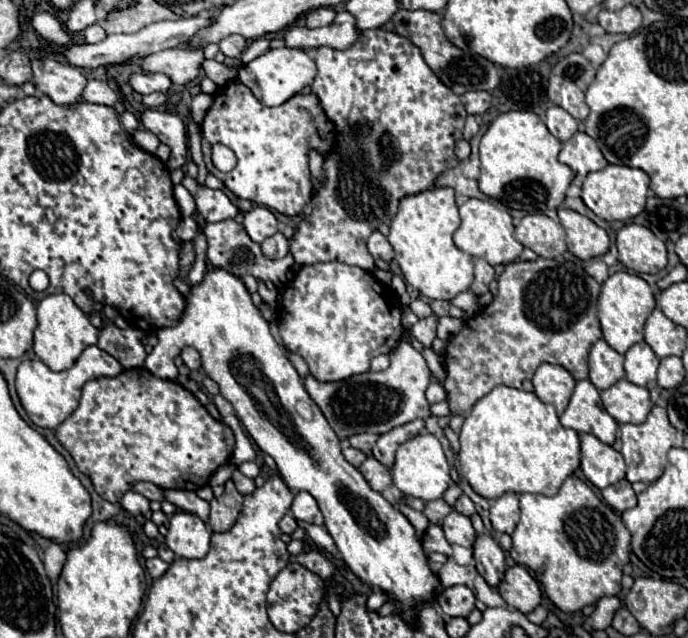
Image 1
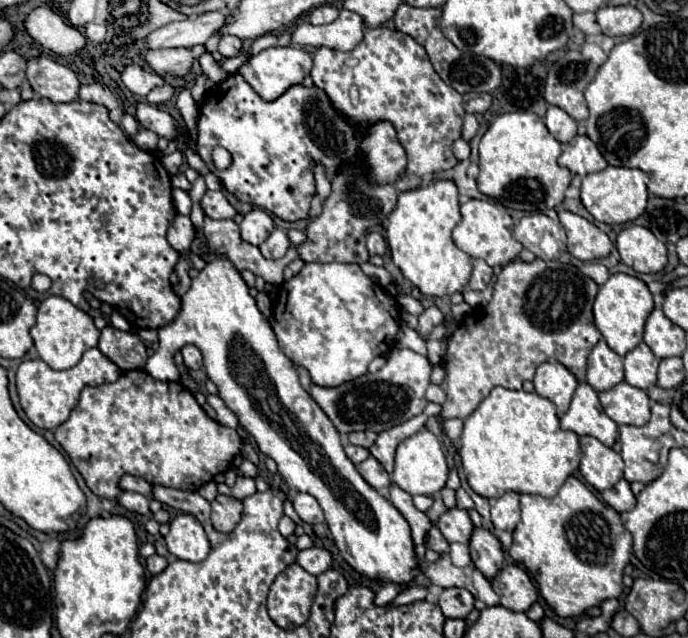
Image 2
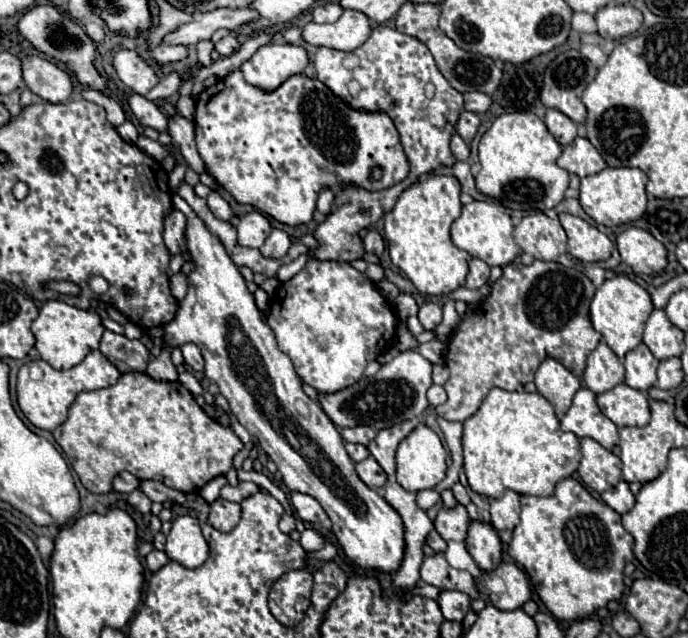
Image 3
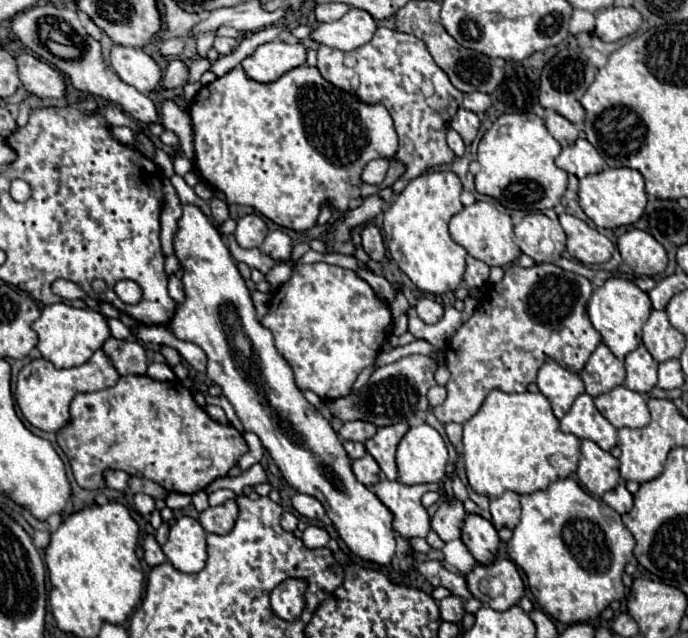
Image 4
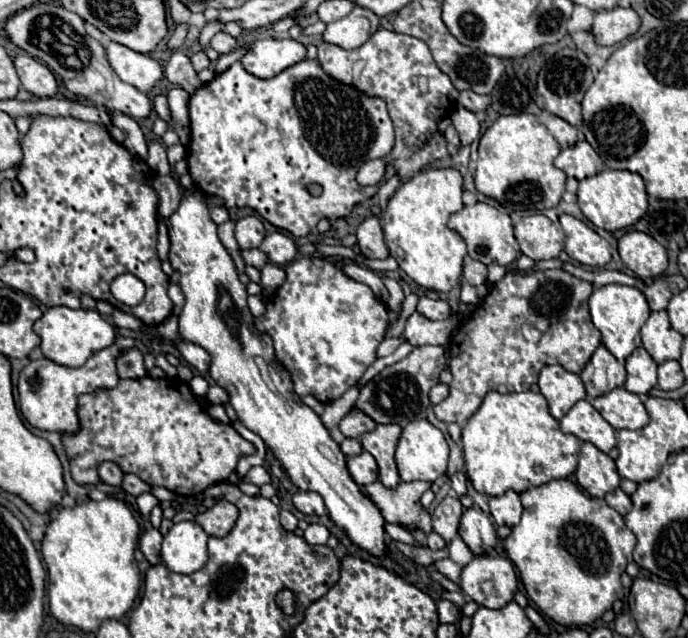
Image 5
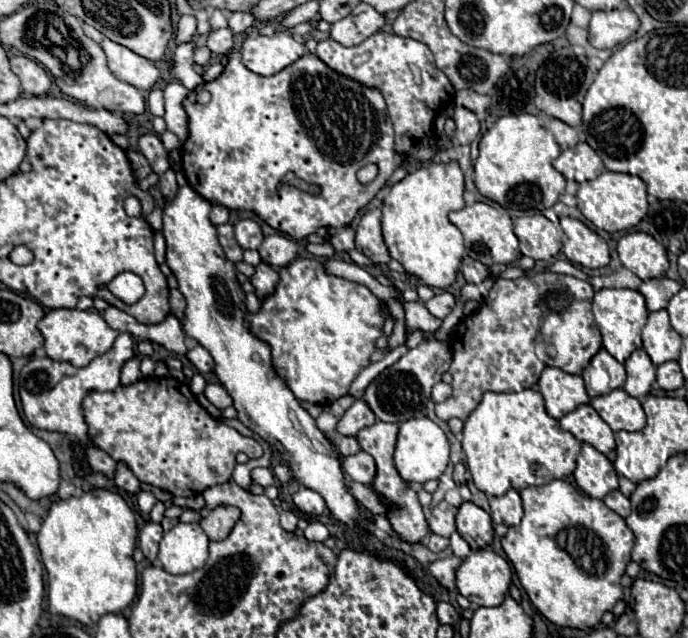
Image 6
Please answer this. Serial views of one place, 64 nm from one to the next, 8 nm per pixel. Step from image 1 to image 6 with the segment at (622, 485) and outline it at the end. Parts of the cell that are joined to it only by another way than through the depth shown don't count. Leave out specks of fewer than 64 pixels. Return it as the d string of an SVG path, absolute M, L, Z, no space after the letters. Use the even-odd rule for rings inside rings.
M612 490L606 498L604 498L606 506L612 508L616 514L620 514L622 518L626 518L630 514L630 500L620 492L620 490Z

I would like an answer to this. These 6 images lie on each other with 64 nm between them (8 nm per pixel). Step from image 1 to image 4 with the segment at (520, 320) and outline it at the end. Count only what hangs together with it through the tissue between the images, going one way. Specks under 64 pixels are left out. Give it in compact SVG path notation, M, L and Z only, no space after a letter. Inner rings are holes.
M512 264L506 268L504 278L492 286L490 296L480 304L478 310L460 326L460 330L452 336L446 348L446 366L452 372L446 390L448 398L444 404L436 406L432 412L440 422L458 422L464 424L470 420L478 408L482 406L486 394L492 388L502 392L526 392L526 386L536 380L536 372L546 358L556 360L570 372L580 372L588 362L594 348L600 344L602 336L592 328L588 320L588 300L592 296L592 284L588 278L578 276L574 272L566 272L554 264L534 264L530 268L522 268L520 264Z

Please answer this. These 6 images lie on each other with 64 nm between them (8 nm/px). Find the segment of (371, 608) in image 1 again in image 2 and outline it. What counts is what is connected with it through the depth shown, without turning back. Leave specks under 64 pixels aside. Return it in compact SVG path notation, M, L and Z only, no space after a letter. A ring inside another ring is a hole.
M384 584L376 596L374 596L374 604L376 606L386 606L392 598L396 598L400 592L404 590L404 586L396 586L396 584Z

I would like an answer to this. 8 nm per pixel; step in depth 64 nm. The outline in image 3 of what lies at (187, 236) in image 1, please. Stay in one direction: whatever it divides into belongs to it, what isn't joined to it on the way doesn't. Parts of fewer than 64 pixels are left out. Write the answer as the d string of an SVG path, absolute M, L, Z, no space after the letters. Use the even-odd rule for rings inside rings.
M172 210L172 214L164 222L164 242L172 254L186 252L184 242L184 228L186 228L186 216L178 210Z

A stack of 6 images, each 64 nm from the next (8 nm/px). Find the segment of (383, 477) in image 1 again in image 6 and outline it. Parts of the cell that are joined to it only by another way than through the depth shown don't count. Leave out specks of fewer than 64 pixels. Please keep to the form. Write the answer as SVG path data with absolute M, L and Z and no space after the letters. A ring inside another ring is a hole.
M364 450L342 458L342 468L354 482L360 482L360 484L372 484L374 476L376 476L374 458Z

